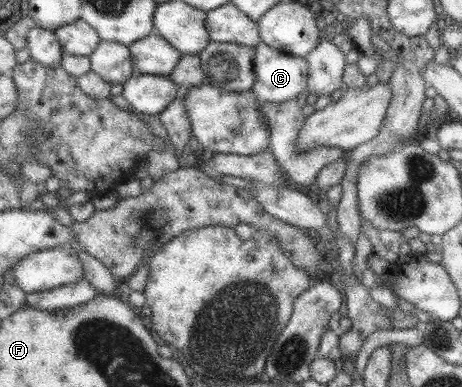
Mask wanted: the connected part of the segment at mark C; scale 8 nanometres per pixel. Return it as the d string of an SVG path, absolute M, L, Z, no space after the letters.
M260 42L254 46L252 61L254 79L250 89L253 90L257 101L279 105L281 102L302 97L305 93L308 68L304 58L281 52L278 48Z

